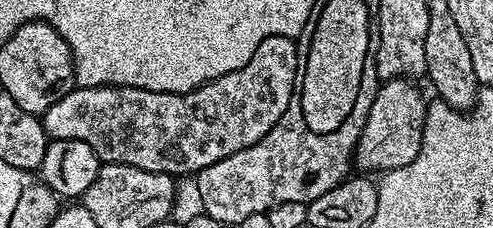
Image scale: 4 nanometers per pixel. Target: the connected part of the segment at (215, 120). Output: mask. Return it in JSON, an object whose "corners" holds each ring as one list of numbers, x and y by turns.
{"corners":[[268,37,255,47,255,55,251,55,239,71,208,81,190,93,160,93,130,85,74,87,67,95,51,103,49,113,61,121,61,130,55,133,56,140,79,139,79,143,87,143,102,162,170,175,196,175,211,167,211,163,219,163,219,159,227,159,227,155,235,155,235,151,243,151,243,147,259,143,259,139,279,123,283,111,287,111,291,103,296,74,297,41,292,37]]}

